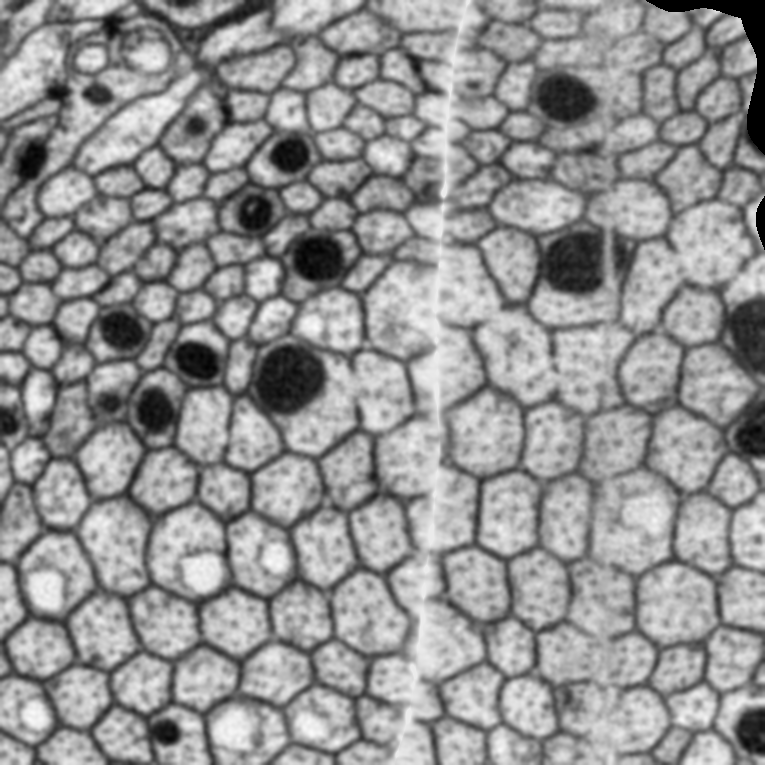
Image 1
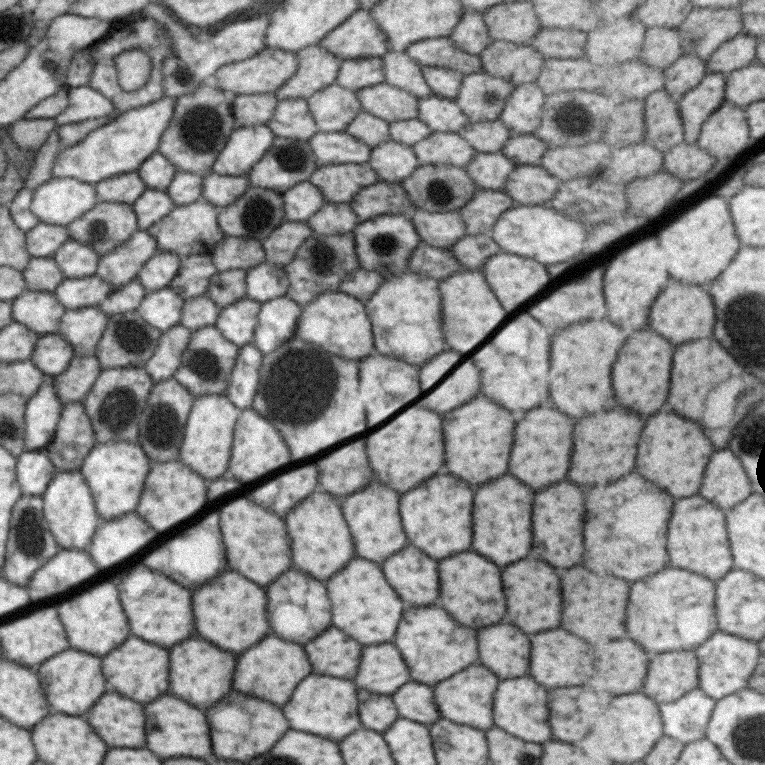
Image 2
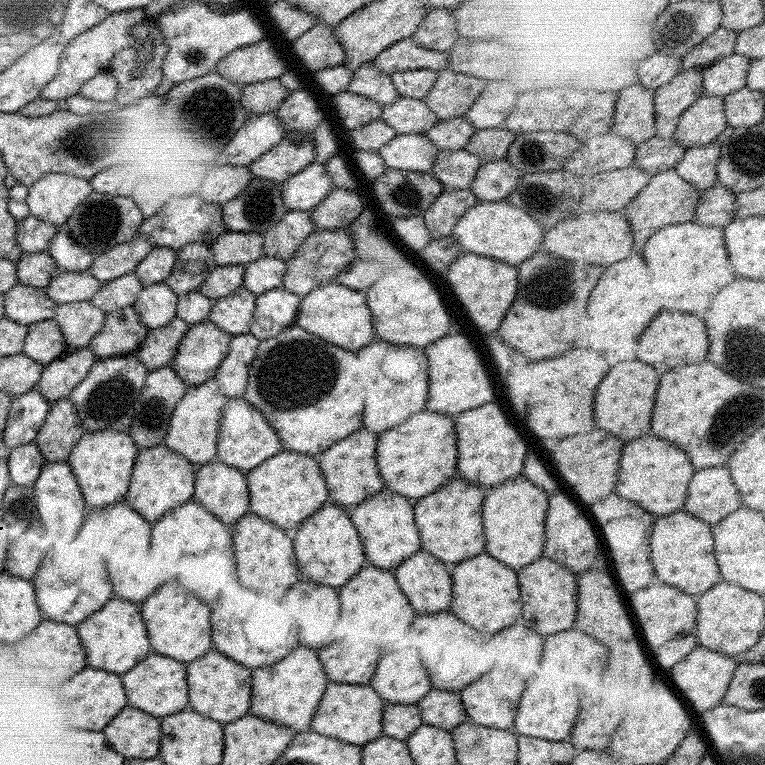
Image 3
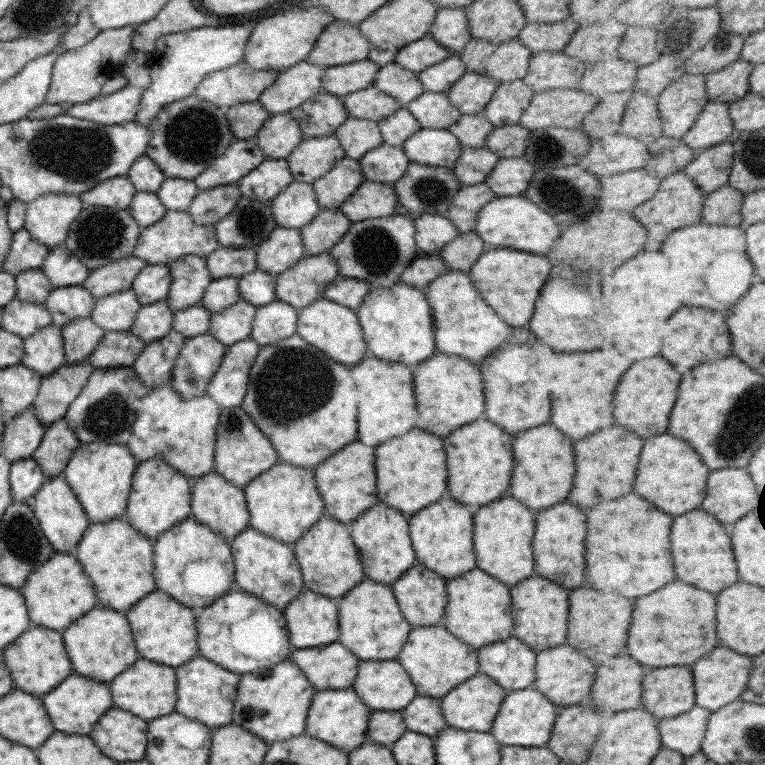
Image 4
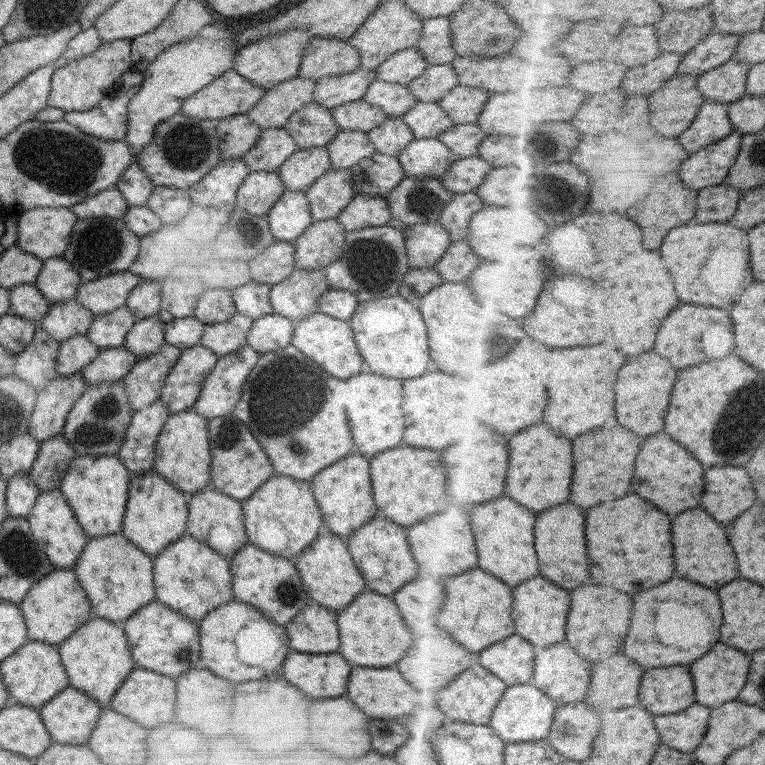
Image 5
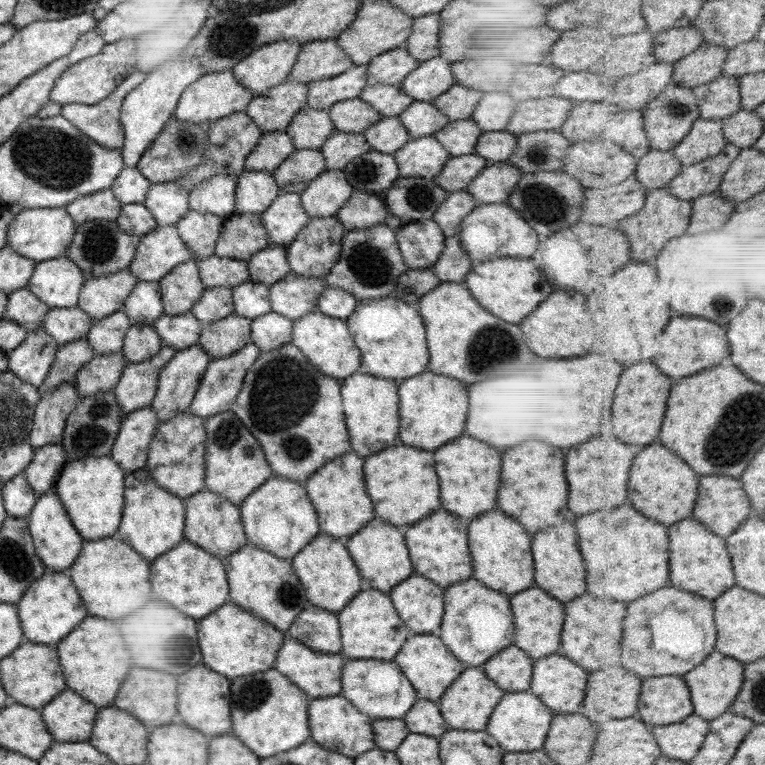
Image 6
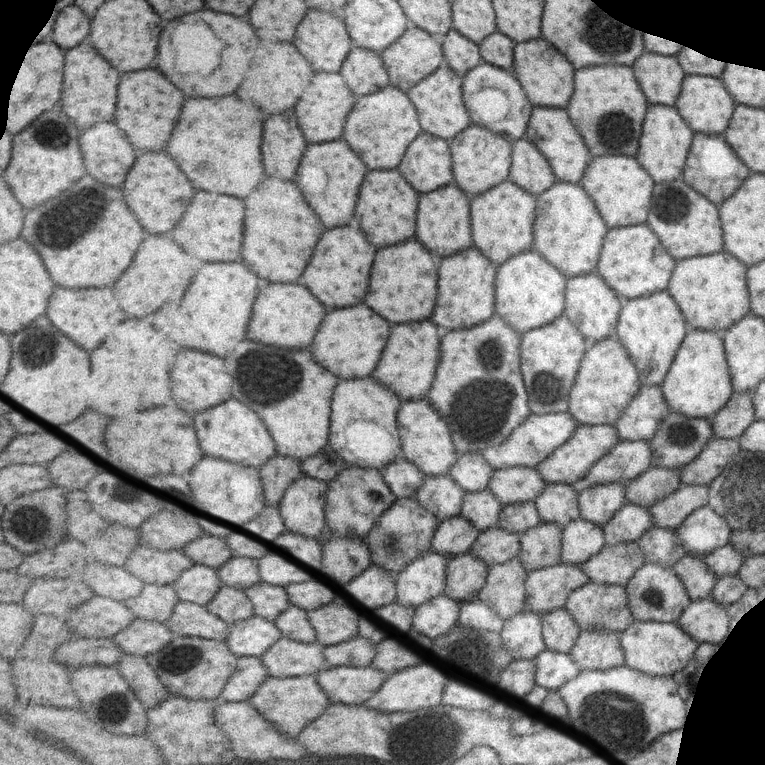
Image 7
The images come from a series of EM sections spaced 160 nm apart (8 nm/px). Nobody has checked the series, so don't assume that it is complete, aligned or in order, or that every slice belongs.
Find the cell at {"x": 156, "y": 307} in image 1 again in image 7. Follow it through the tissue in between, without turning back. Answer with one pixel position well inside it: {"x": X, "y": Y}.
{"x": 599, "y": 503}

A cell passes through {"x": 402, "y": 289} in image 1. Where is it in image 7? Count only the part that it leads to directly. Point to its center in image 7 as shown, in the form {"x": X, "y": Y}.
{"x": 363, "y": 431}

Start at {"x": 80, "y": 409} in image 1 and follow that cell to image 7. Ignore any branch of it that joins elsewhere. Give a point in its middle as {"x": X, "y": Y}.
{"x": 731, "y": 422}

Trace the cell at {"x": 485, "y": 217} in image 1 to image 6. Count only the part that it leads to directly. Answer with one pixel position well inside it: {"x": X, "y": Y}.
{"x": 452, "y": 266}

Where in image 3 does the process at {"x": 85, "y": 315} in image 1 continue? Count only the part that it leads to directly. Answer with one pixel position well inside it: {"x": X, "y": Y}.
{"x": 80, "y": 322}

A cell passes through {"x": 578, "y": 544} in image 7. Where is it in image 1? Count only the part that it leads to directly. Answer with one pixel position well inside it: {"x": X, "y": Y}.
{"x": 154, "y": 266}

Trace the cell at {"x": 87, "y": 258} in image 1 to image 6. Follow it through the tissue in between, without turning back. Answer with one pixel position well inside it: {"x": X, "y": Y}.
{"x": 58, "y": 283}

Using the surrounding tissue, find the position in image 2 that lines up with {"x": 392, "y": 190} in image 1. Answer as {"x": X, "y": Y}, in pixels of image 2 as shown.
{"x": 398, "y": 190}

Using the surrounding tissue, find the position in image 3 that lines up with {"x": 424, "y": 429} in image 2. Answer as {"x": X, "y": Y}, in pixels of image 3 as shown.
{"x": 439, "y": 427}

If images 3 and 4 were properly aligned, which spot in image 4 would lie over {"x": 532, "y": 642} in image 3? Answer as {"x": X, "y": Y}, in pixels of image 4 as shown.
{"x": 525, "y": 651}

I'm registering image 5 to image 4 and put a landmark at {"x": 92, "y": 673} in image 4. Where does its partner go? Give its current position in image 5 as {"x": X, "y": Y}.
{"x": 91, "y": 679}

